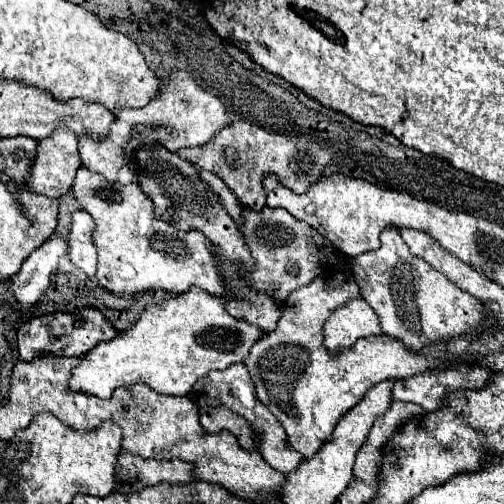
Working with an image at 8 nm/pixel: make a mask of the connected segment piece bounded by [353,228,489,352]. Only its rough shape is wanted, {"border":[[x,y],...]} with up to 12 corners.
{"border":[[395,228],[353,258],[381,330],[419,352],[485,308]]}

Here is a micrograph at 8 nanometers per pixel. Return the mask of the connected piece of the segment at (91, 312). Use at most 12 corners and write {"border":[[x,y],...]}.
{"border":[[97,308],[27,320],[19,358],[83,356],[117,338]]}

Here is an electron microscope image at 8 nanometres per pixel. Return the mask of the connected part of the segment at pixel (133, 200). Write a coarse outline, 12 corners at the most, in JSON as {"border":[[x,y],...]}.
{"border":[[77,170],[111,294],[227,296],[211,240],[139,184]]}

